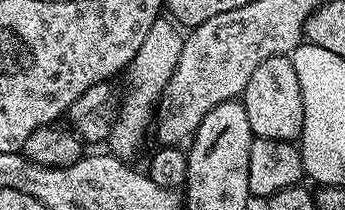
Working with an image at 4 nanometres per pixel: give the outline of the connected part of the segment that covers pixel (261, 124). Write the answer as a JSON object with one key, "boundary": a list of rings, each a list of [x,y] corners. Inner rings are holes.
{"boundary":[[[286,55],[269,57],[261,62],[253,72],[246,85],[241,100],[246,116],[249,117],[249,127],[256,139],[272,139],[286,143],[298,140],[303,133],[303,102],[301,101],[301,84],[297,82],[297,69],[293,69],[290,58]]]}

